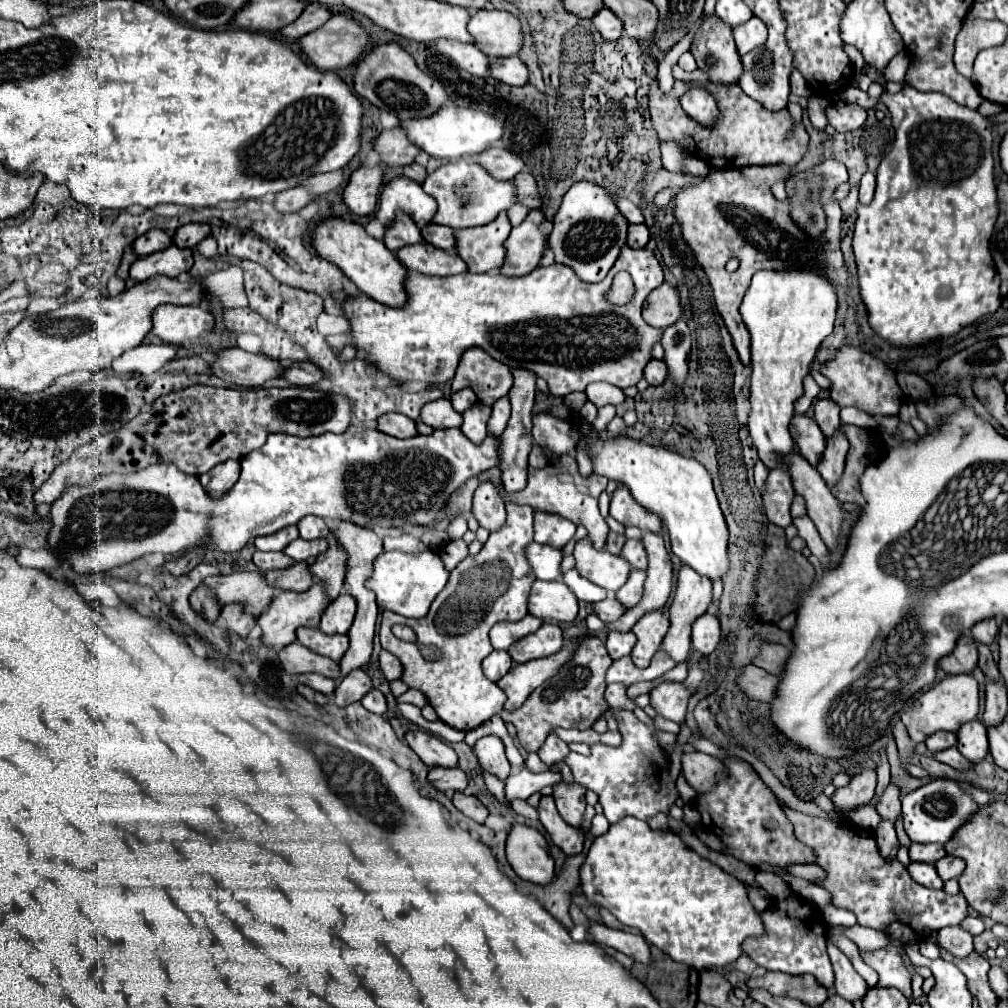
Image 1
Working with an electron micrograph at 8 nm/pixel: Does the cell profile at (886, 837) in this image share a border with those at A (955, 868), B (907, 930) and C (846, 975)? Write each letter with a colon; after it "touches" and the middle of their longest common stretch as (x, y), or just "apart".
A: apart
B: touches (879, 848)
C: apart

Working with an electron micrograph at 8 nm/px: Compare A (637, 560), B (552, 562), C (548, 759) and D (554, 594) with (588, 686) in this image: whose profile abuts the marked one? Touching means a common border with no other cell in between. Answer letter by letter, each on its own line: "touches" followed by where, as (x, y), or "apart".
A: apart
B: apart
C: touches (542, 744)
D: apart

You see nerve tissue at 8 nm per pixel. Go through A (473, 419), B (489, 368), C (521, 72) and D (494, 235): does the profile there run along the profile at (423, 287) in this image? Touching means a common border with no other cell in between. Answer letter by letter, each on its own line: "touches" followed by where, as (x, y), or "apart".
A: apart
B: touches (486, 353)
C: apart
D: touches (482, 272)

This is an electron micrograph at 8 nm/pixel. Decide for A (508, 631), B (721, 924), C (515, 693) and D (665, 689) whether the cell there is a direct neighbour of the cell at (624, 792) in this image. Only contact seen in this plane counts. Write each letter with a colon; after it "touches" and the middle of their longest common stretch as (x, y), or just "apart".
A: apart
B: touches (628, 816)
C: apart
D: touches (668, 719)

